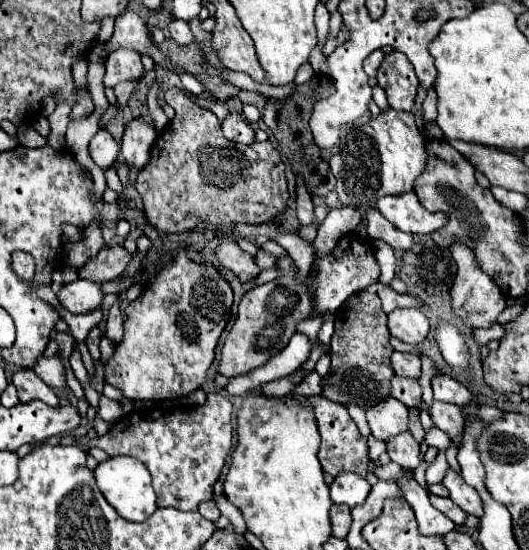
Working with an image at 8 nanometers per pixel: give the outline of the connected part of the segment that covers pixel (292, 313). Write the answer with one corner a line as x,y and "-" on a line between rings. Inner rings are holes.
290,257
278,259
276,269
282,273
280,279
266,285
258,285
256,289
244,293
238,305
238,319
222,345
222,357
216,367
220,375
236,377
264,365
274,355
274,351
282,351
288,345
290,337
296,333
298,321
306,319
312,311
306,285
298,285
294,279
294,261

